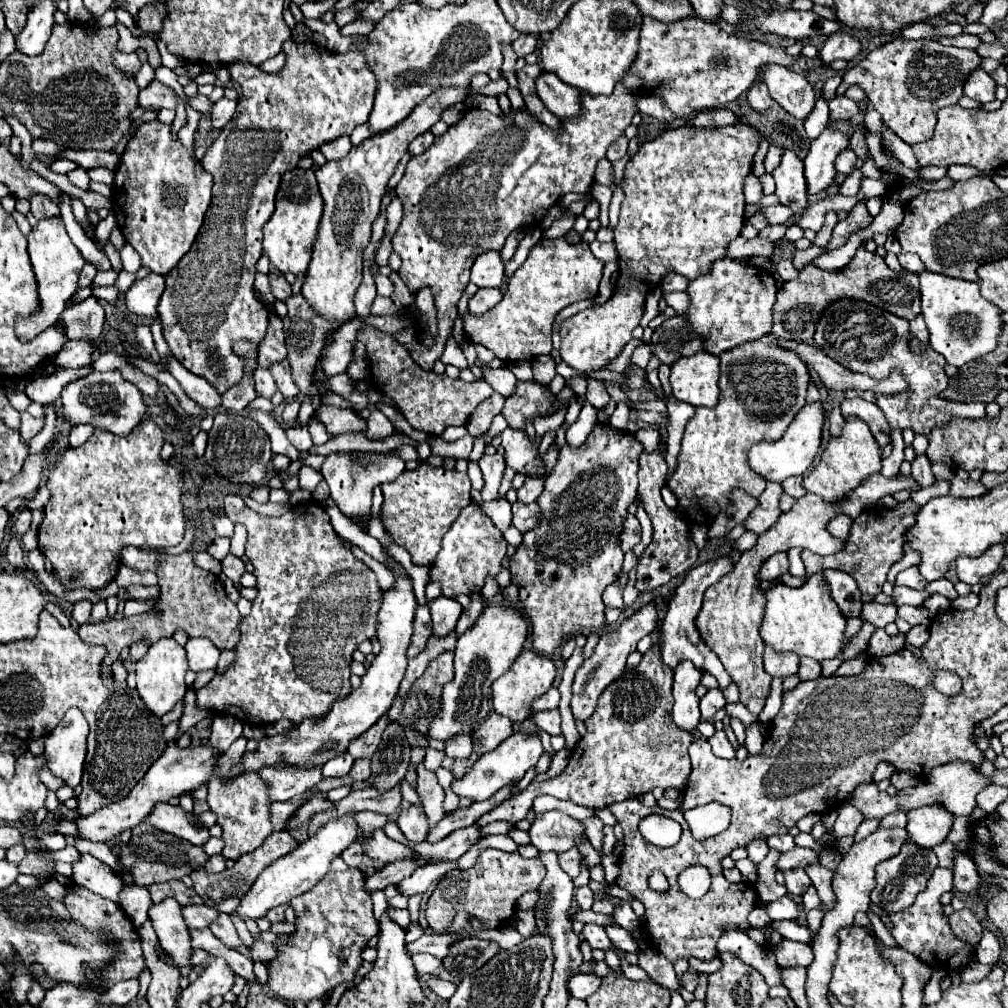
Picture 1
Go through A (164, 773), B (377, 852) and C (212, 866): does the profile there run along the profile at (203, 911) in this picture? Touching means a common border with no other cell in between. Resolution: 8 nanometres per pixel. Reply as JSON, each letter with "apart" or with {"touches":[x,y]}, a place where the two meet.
{"A":"apart","B":"apart","C":"apart"}

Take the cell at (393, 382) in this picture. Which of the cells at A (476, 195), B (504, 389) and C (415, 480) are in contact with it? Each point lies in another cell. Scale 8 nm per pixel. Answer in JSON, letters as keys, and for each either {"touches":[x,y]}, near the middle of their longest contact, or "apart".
{"A":{"touches":[409,354]},"B":{"touches":[490,384]},"C":"apart"}

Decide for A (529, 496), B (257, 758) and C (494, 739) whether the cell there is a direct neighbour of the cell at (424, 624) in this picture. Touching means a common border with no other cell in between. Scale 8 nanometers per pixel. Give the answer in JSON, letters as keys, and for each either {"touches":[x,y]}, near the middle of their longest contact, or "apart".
{"A":"apart","B":{"touches":[412,632]},"C":"apart"}

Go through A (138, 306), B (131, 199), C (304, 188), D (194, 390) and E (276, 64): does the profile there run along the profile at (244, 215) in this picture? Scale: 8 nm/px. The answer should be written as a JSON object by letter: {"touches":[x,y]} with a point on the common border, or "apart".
{"A":{"touches":[160,296]},"B":{"touches":[203,217]},"C":{"touches":[274,206]},"D":{"touches":[195,374]},"E":{"touches":[278,70]}}

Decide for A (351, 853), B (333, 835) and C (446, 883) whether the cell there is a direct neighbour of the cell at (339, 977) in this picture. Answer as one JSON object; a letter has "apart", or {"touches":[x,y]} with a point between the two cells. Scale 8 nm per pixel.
{"A":{"touches":[347,864]},"B":{"touches":[317,883]},"C":"apart"}

